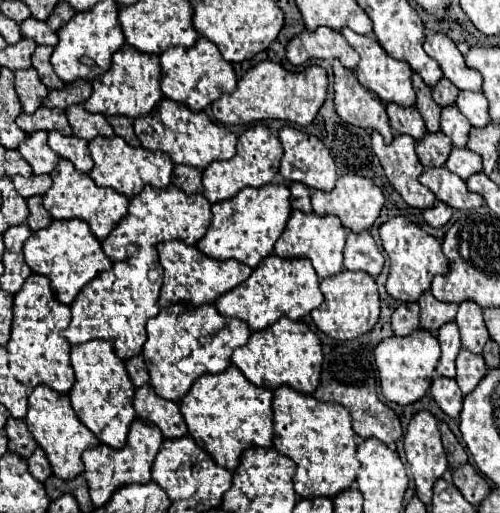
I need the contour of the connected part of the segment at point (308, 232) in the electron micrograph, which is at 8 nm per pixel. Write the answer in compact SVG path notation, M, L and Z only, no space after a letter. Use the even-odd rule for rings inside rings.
M293 210L291 218L289 218L289 222L287 222L283 234L281 234L281 238L275 242L275 254L281 256L281 258L307 256L307 258L311 258L317 276L325 278L325 276L333 276L333 274L343 270L343 246L345 246L345 228L343 228L343 224L341 224L341 220L337 216L317 216L315 212L305 214L301 210Z

